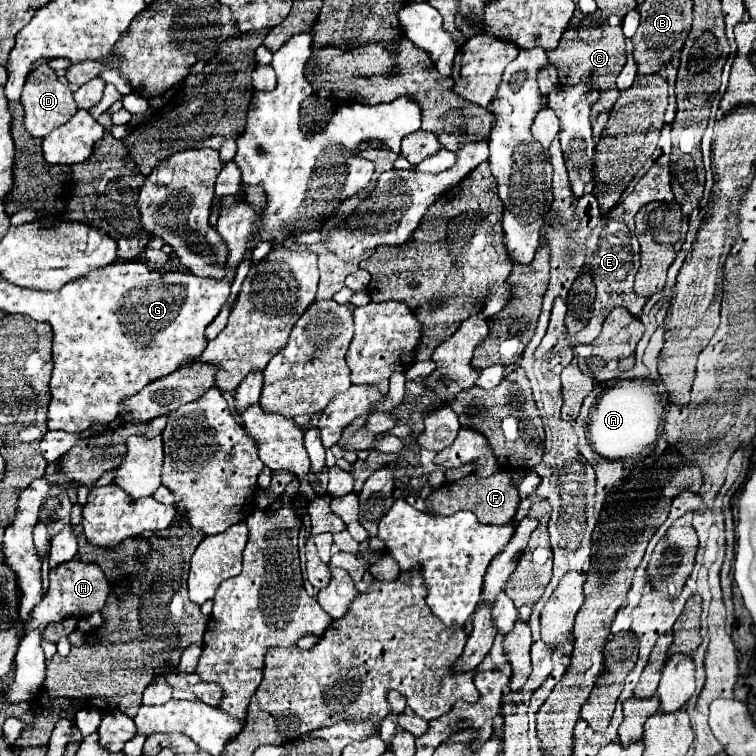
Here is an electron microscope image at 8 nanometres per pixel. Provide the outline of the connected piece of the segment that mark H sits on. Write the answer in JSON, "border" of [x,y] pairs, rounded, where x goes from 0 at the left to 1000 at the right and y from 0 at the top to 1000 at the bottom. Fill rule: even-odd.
{"border":[[[90,741],[85,749],[66,751],[66,778],[58,788],[58,794],[42,807],[42,823],[40,828],[32,828],[32,836],[40,831],[61,831],[66,823],[79,823],[85,817],[116,817],[122,810],[135,807],[143,783],[146,783],[146,770],[138,762],[135,751],[127,746],[111,746],[106,741]]]}

